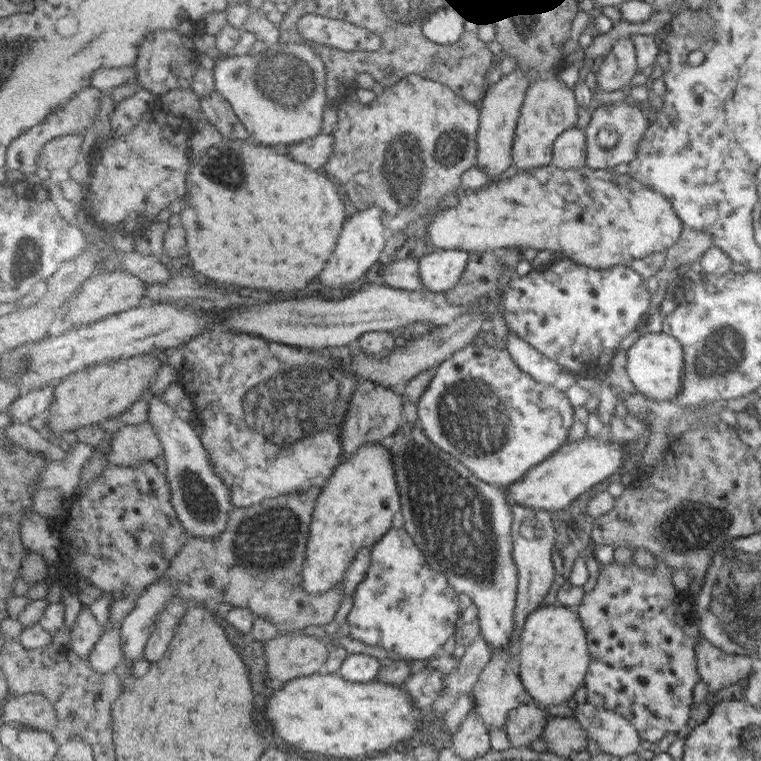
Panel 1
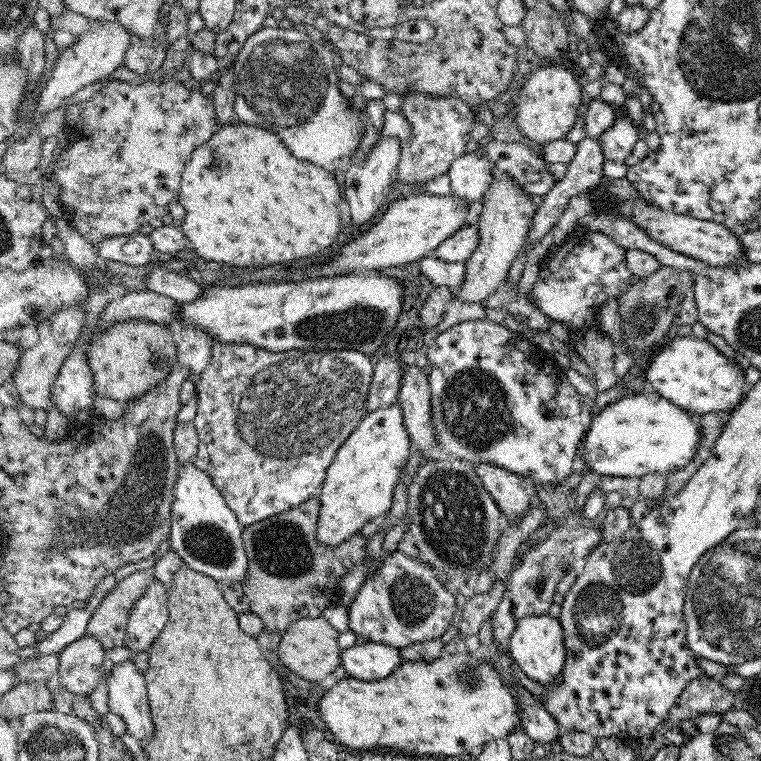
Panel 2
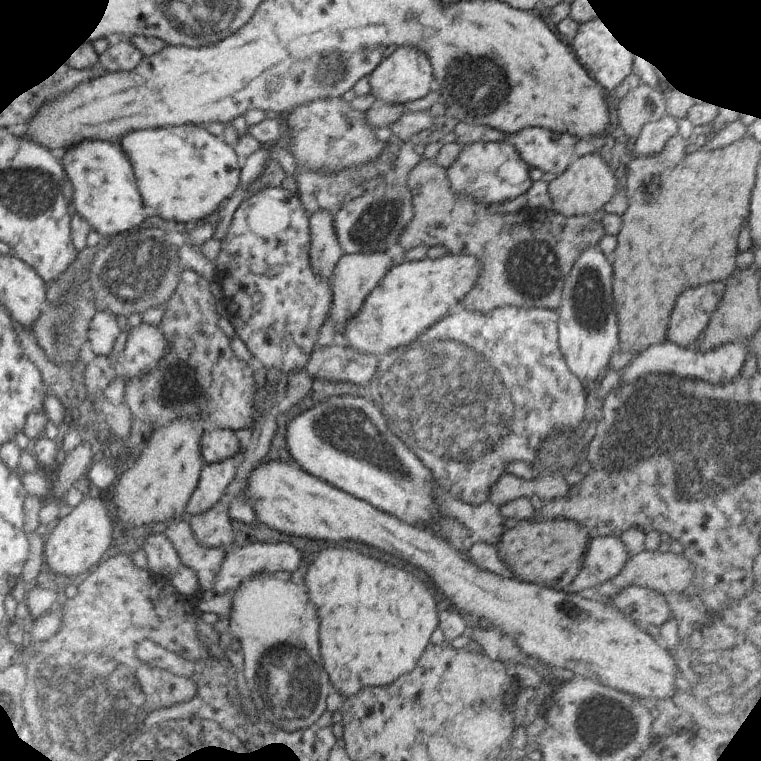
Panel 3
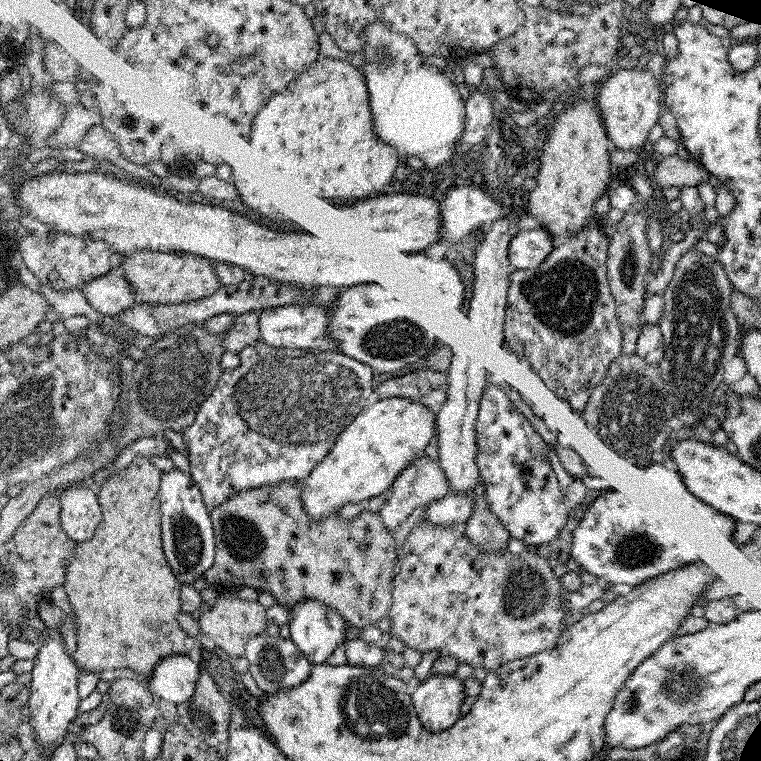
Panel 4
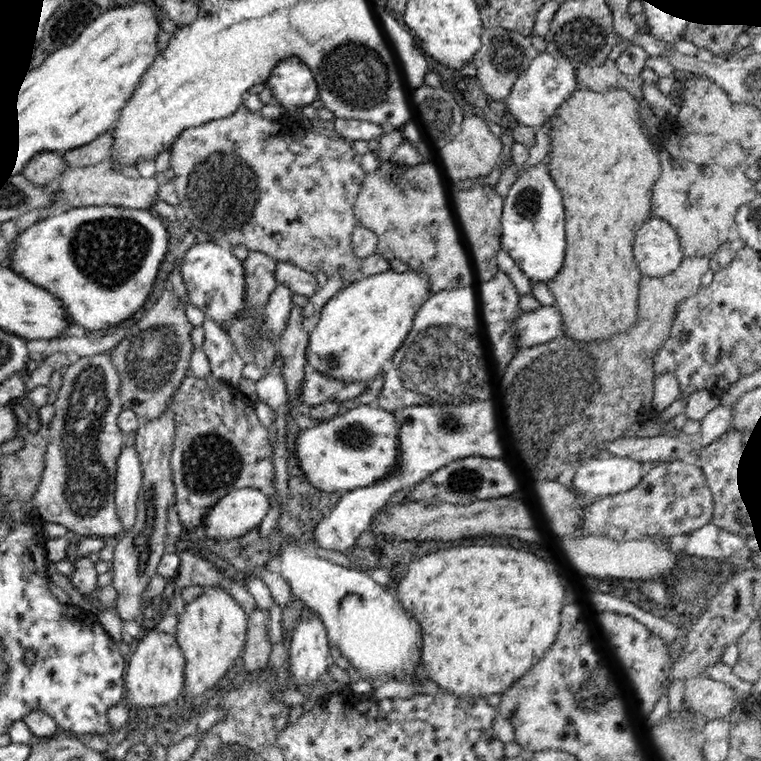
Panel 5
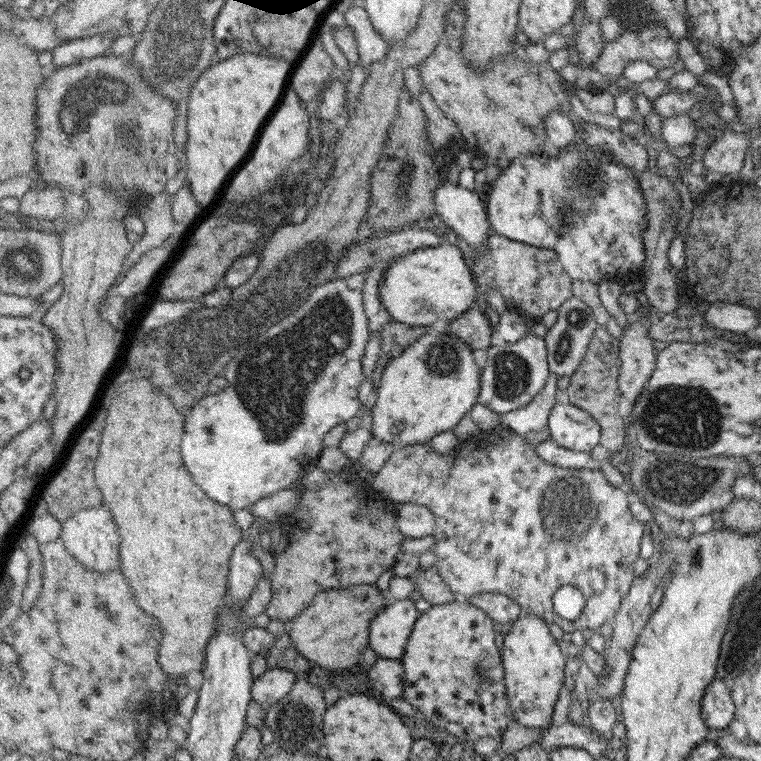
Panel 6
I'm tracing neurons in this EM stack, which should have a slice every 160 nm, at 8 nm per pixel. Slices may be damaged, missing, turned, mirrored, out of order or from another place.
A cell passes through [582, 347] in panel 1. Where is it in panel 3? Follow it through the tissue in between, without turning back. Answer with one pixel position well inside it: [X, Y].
[146, 345]

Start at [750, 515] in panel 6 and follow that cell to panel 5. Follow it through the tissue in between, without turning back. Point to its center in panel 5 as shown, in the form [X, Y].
[41, 168]

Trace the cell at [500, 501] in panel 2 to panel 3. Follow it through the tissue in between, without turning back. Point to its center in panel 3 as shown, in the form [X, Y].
[325, 253]

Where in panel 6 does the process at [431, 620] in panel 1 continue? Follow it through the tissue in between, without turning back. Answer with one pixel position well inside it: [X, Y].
[392, 628]

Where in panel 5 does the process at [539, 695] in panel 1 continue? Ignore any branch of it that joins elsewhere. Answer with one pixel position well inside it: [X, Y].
[292, 84]

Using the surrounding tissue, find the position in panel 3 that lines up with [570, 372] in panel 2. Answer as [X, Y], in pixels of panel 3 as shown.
[212, 267]

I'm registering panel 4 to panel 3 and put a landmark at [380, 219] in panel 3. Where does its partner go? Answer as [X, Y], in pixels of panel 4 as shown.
[410, 541]

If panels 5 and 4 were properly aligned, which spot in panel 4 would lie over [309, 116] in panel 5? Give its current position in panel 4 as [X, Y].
[423, 674]

